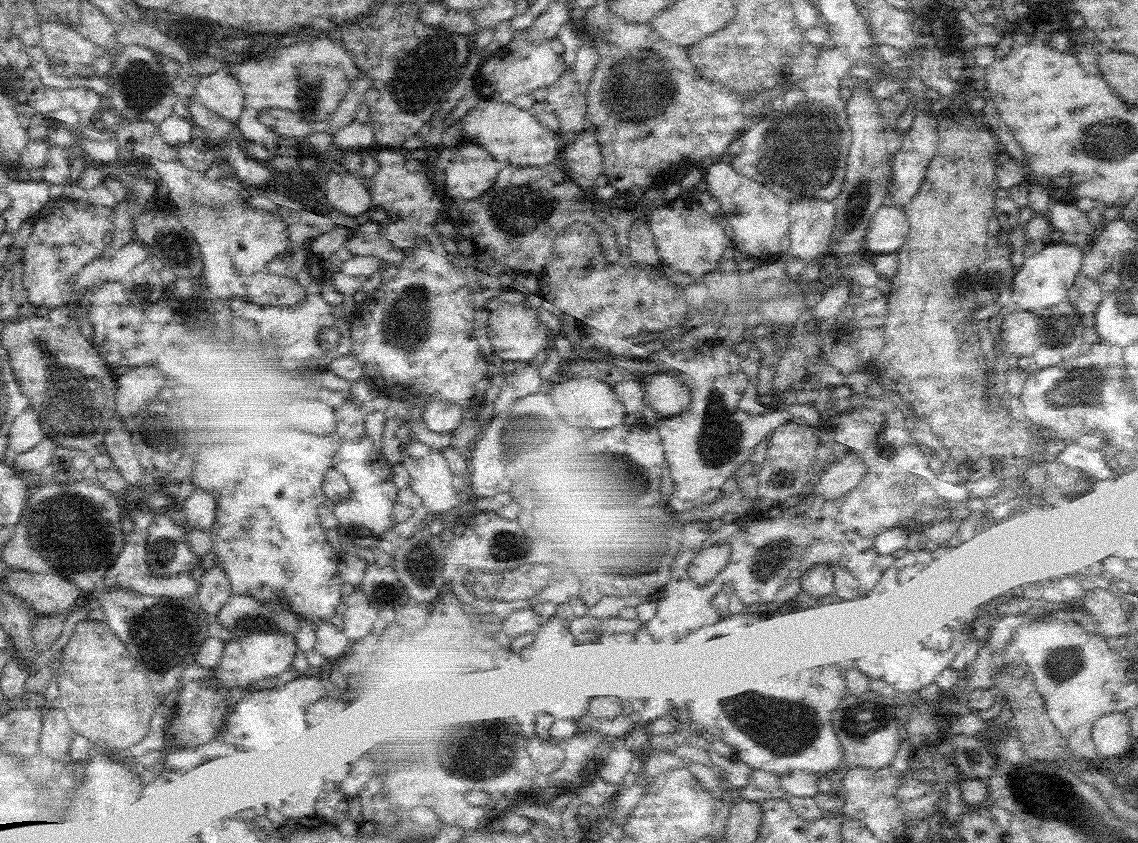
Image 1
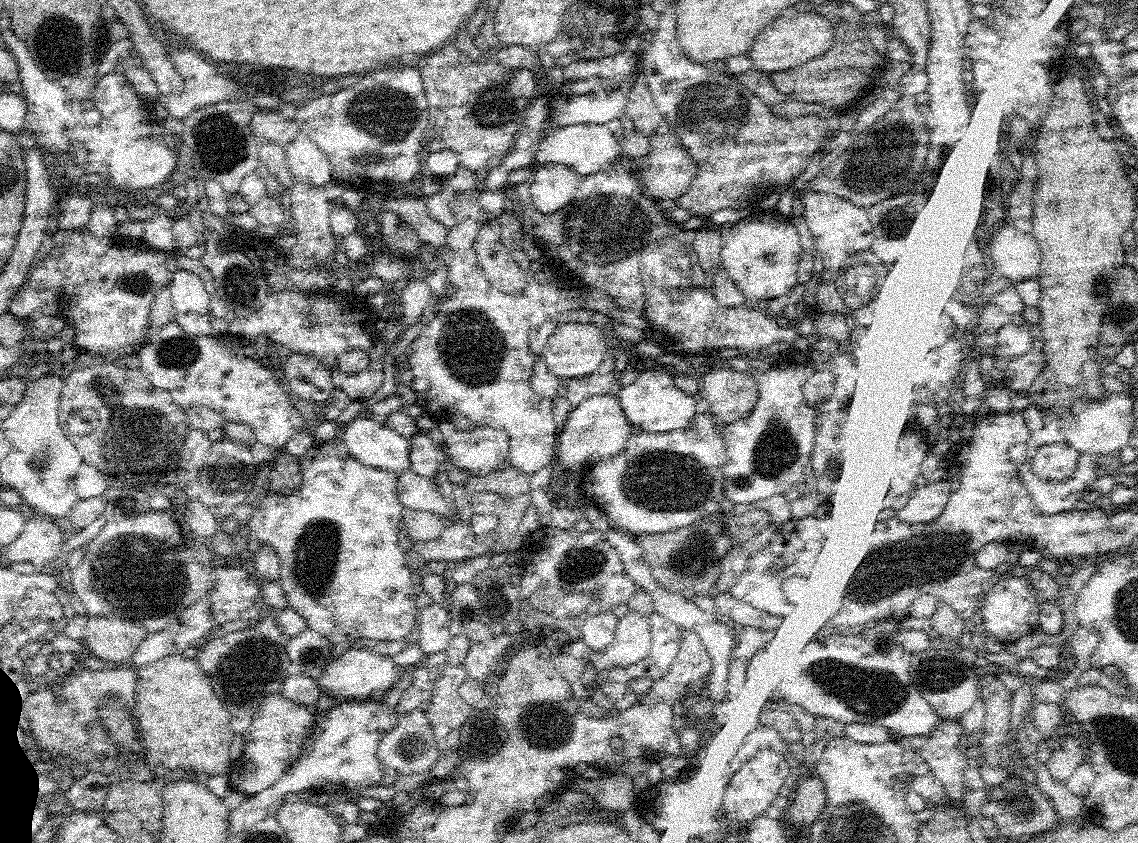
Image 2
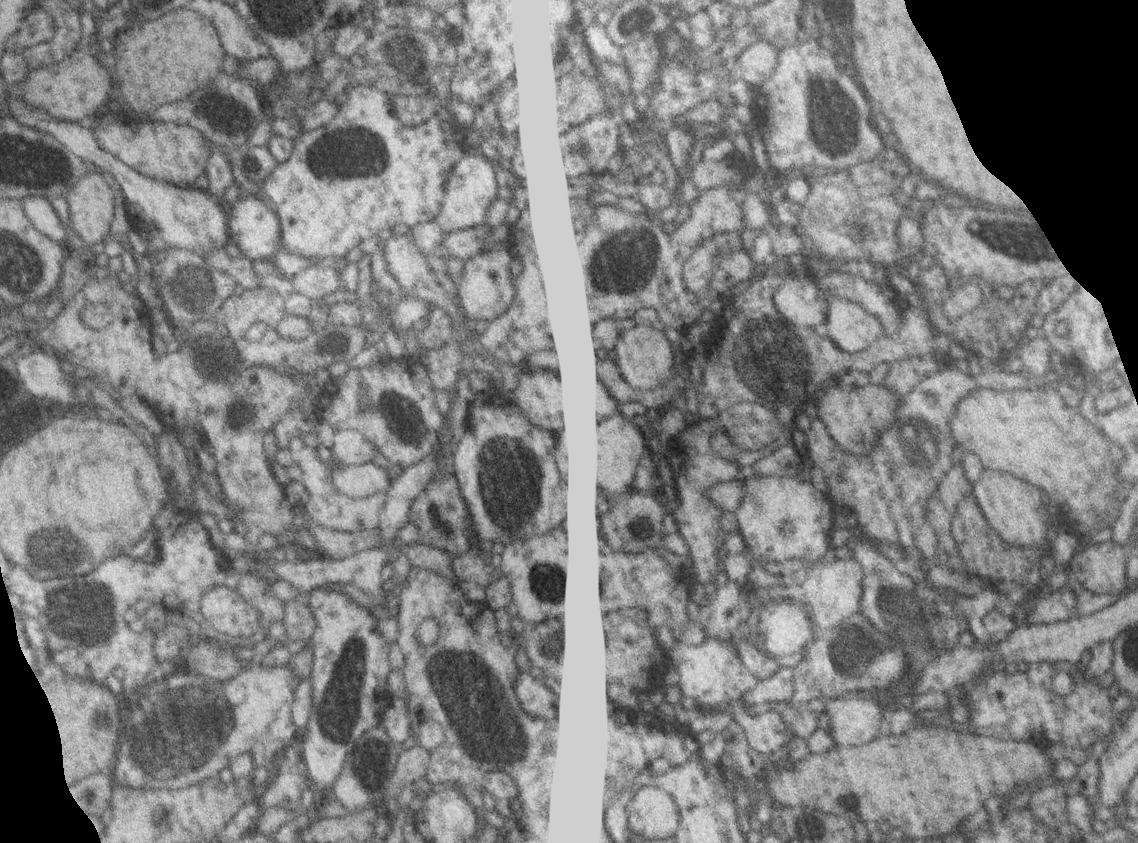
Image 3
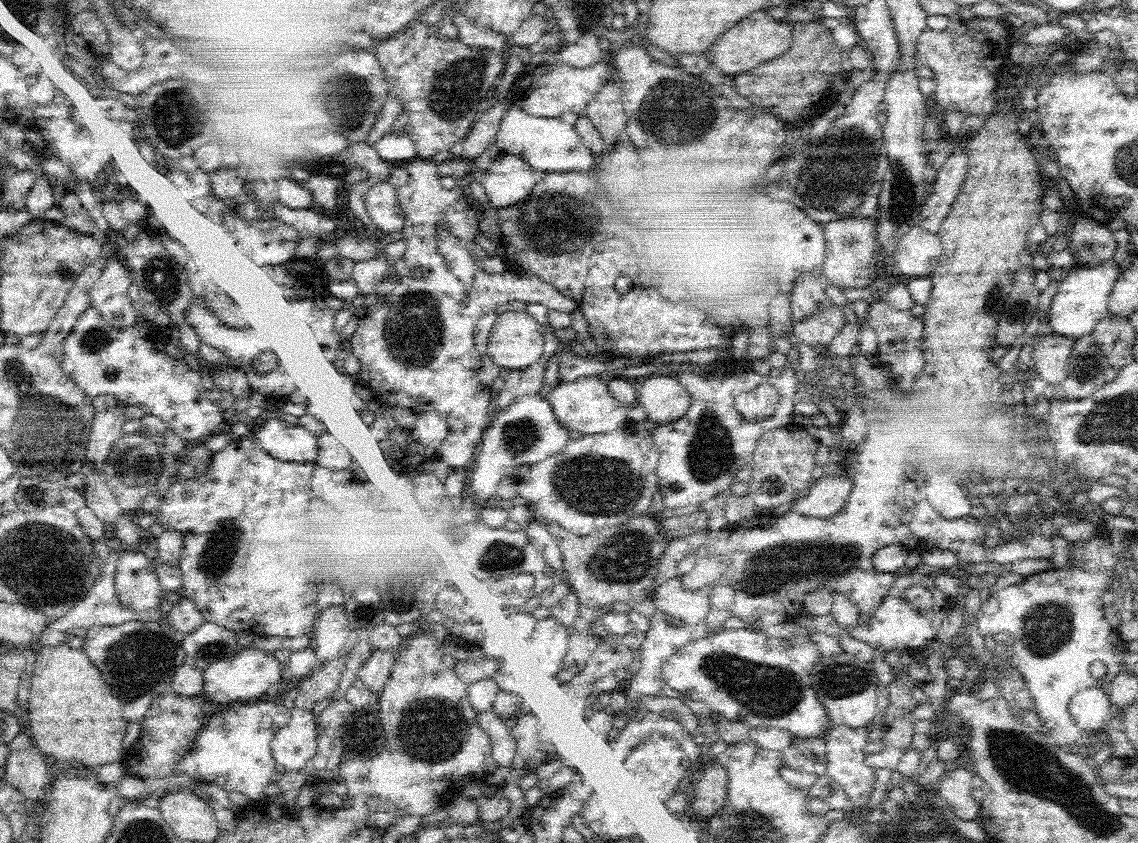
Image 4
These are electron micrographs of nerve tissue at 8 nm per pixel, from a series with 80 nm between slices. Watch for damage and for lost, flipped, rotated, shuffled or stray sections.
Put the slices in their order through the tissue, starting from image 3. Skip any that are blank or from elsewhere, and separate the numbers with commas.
3, 2, 4, 1

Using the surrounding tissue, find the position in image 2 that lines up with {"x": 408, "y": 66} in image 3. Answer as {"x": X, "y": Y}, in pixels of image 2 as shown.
{"x": 241, "y": 478}

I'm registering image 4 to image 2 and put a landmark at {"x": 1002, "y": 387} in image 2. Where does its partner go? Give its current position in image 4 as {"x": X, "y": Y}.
{"x": 892, "y": 384}

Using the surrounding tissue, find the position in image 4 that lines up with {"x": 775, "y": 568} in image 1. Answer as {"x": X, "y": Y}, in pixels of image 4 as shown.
{"x": 770, "y": 581}

